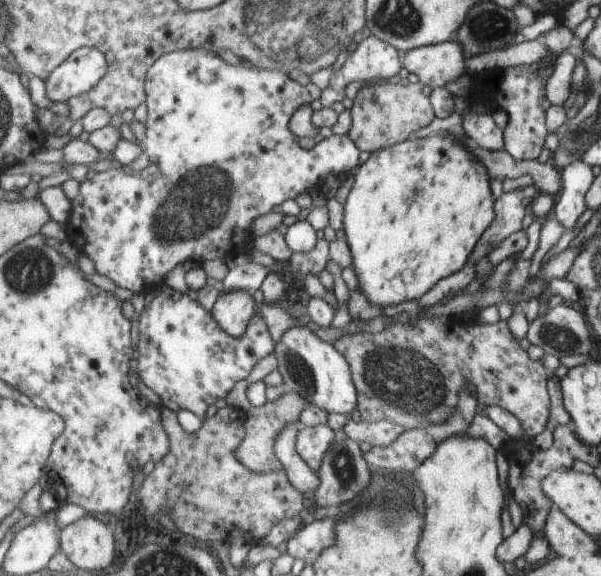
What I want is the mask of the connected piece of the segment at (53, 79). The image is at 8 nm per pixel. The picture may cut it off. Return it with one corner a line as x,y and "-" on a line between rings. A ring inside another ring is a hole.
91,46
73,52
46,82
53,101
67,102
89,93
108,72
108,58

